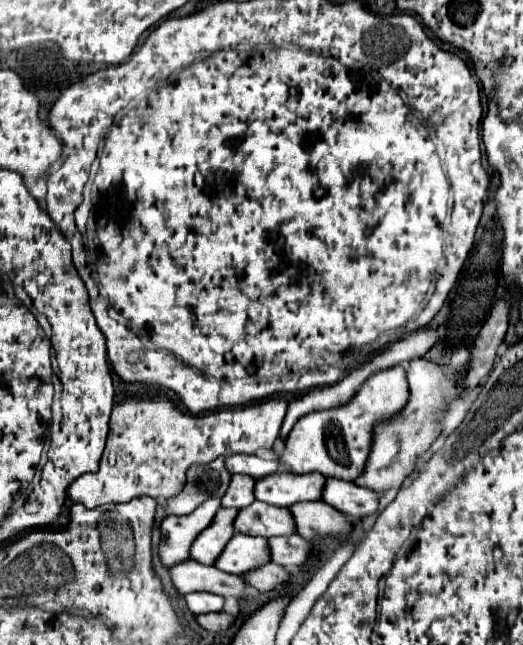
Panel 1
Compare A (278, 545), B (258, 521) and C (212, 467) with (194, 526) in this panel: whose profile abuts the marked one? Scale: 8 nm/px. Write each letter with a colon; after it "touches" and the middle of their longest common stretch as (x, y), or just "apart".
A: apart
B: apart
C: touches (195, 508)

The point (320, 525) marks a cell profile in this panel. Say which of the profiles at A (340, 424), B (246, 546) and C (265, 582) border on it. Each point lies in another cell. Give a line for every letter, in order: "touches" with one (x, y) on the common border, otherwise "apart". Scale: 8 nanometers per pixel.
A: apart
B: apart
C: apart

